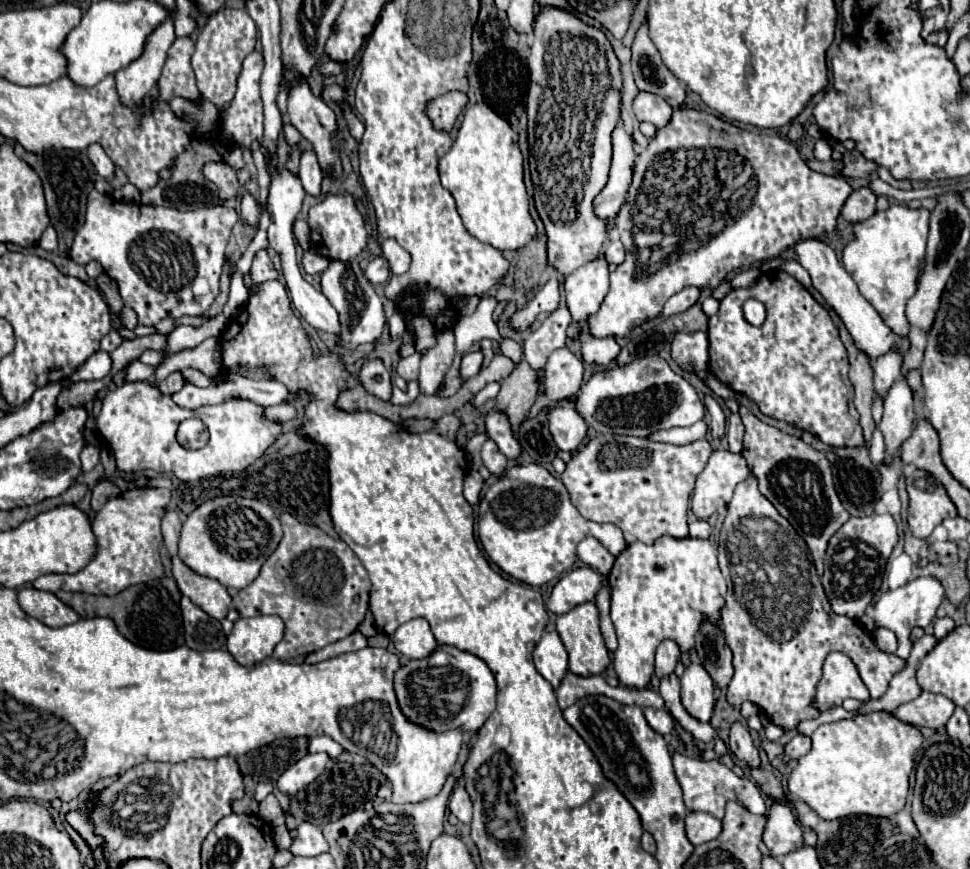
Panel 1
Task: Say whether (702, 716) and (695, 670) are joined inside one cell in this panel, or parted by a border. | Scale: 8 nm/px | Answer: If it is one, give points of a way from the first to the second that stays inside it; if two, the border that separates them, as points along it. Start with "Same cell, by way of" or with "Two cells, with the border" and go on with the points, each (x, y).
Same cell, by way of (701, 699)

